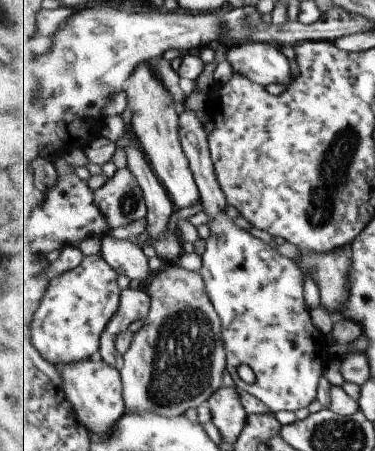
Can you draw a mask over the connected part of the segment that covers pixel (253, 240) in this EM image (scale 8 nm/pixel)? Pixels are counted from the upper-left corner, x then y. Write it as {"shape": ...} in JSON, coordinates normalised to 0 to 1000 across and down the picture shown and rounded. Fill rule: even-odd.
{"shape":[[[515,242],[480,251],[480,306],[536,428],[533,446],[544,455],[544,472],[563,486],[555,497],[560,523],[549,530],[552,548],[536,568],[539,590],[531,601],[536,614],[547,619],[557,659],[595,707],[589,743],[608,789],[608,823],[643,869],[672,871],[725,914],[797,911],[848,885],[853,840],[880,794],[875,745],[859,738],[856,729],[845,729],[829,707],[829,687],[819,681],[808,636],[813,605],[789,576],[749,565],[725,537],[707,539],[680,521],[669,521],[664,512],[632,503],[632,494],[605,477],[600,468],[608,455],[605,435],[579,397],[557,299],[547,290],[536,257],[539,253]],[[640,809],[659,809],[675,823],[680,831],[675,849],[659,851],[632,831]]]}

